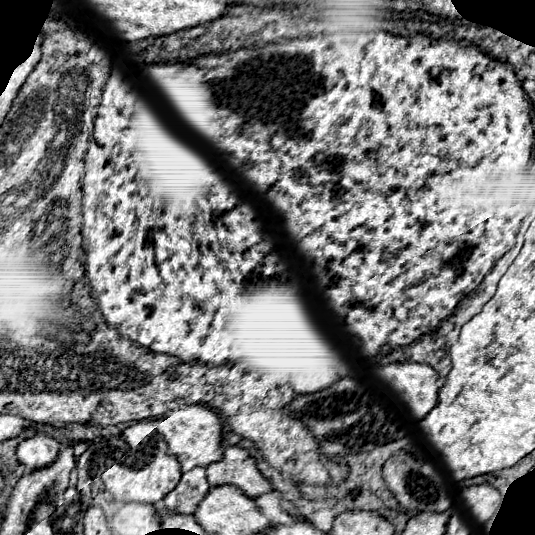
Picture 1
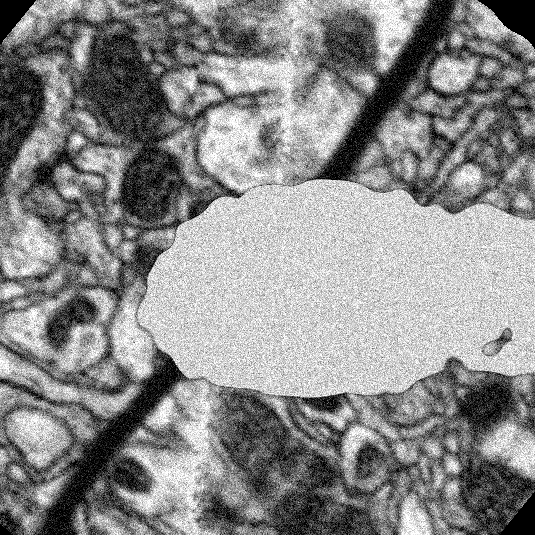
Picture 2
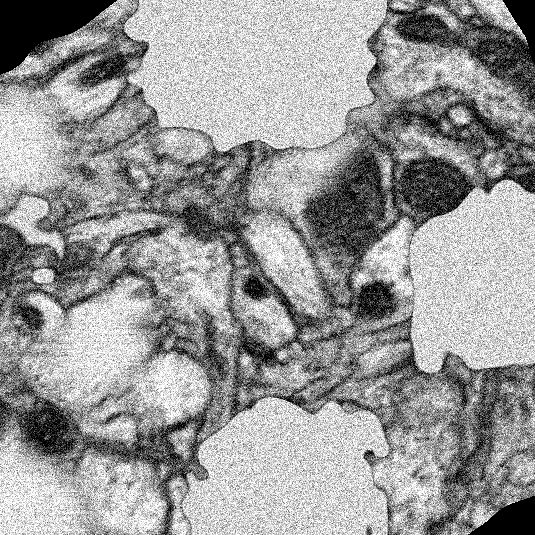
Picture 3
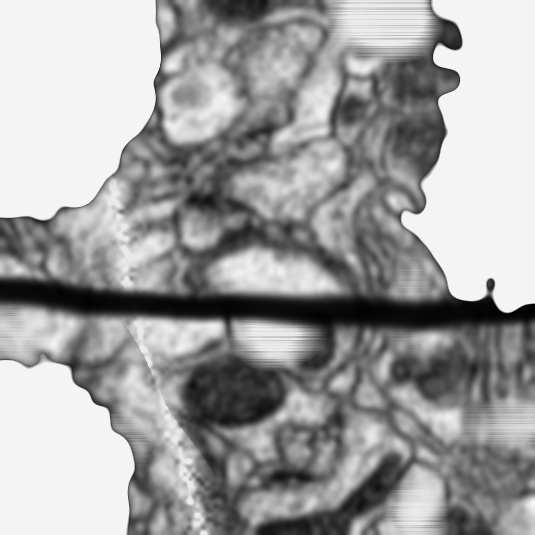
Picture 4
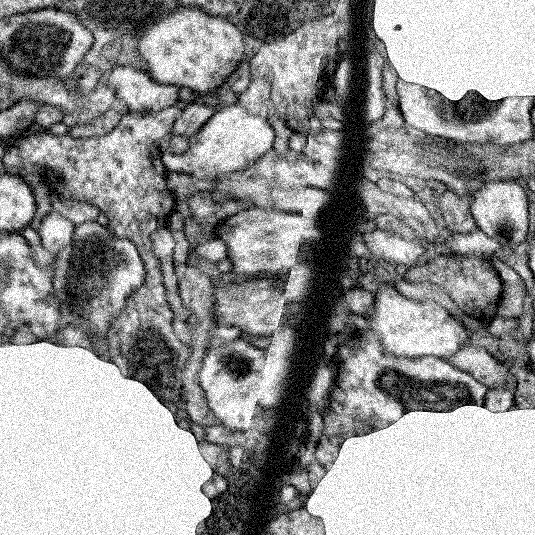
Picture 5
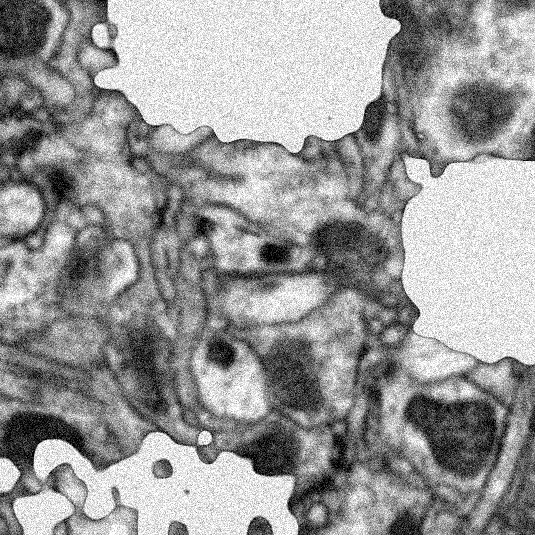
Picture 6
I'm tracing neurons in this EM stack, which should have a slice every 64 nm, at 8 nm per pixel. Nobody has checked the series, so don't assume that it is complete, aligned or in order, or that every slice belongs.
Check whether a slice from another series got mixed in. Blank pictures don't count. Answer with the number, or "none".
1

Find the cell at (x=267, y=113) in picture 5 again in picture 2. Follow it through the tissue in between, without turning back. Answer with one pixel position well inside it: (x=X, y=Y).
(x=464, y=375)

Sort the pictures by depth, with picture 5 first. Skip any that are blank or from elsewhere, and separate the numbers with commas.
5, 6, 3, 4, 2

